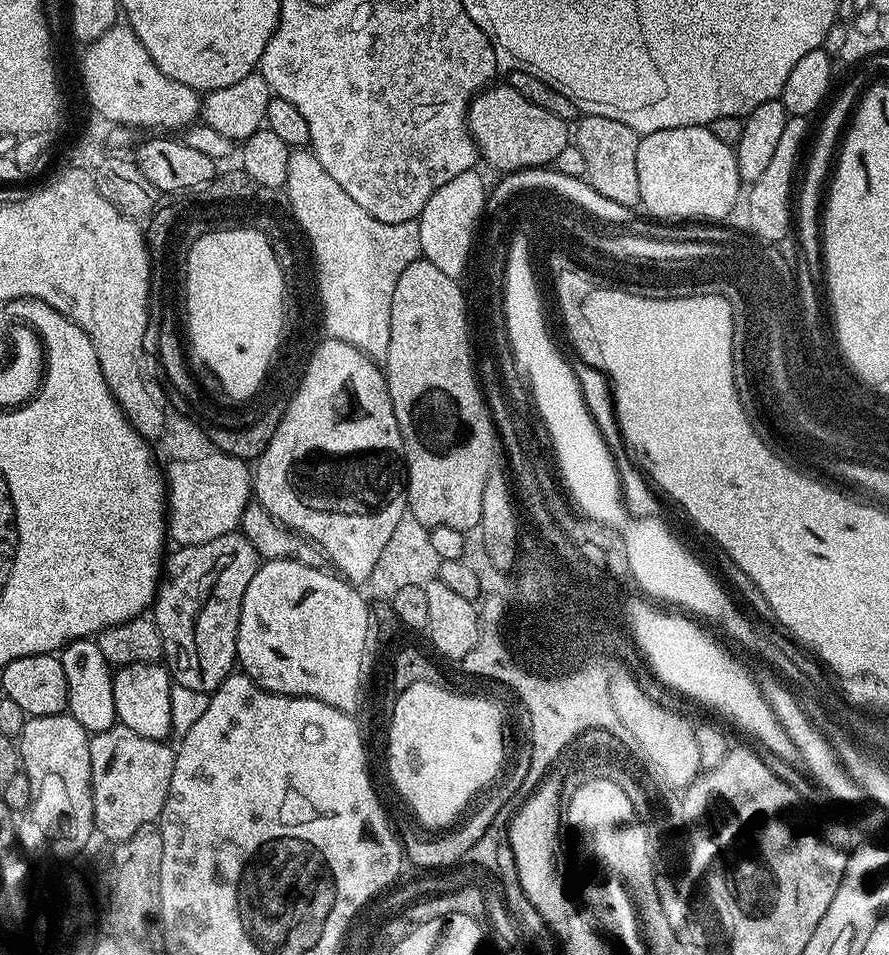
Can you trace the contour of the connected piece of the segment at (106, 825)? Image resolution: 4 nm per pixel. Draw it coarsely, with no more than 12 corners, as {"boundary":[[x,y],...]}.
{"boundary":[[119,722],[88,745],[95,831],[156,824],[176,753]]}

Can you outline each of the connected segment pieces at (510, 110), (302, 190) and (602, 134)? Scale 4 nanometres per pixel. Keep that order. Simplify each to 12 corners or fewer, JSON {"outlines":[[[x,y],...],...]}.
{"outlines":[[[507,82],[468,105],[483,163],[500,174],[555,165],[566,121]],[[307,147],[285,184],[319,252],[327,327],[382,362],[416,220],[366,214]],[[584,116],[574,143],[588,184],[633,210],[641,133]]]}

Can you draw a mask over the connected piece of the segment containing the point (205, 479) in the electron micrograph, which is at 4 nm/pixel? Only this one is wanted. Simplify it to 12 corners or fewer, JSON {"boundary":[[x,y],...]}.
{"boundary":[[223,452],[164,473],[168,533],[201,545],[237,531],[247,461]]}

